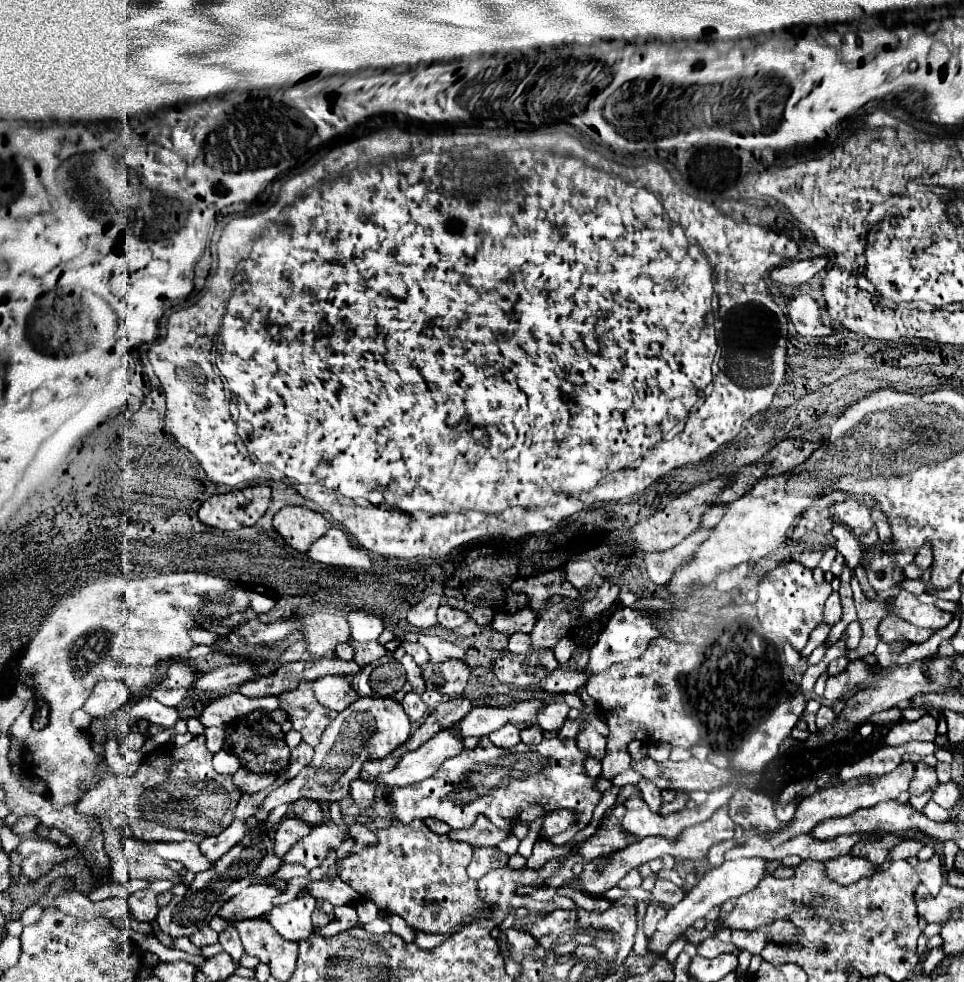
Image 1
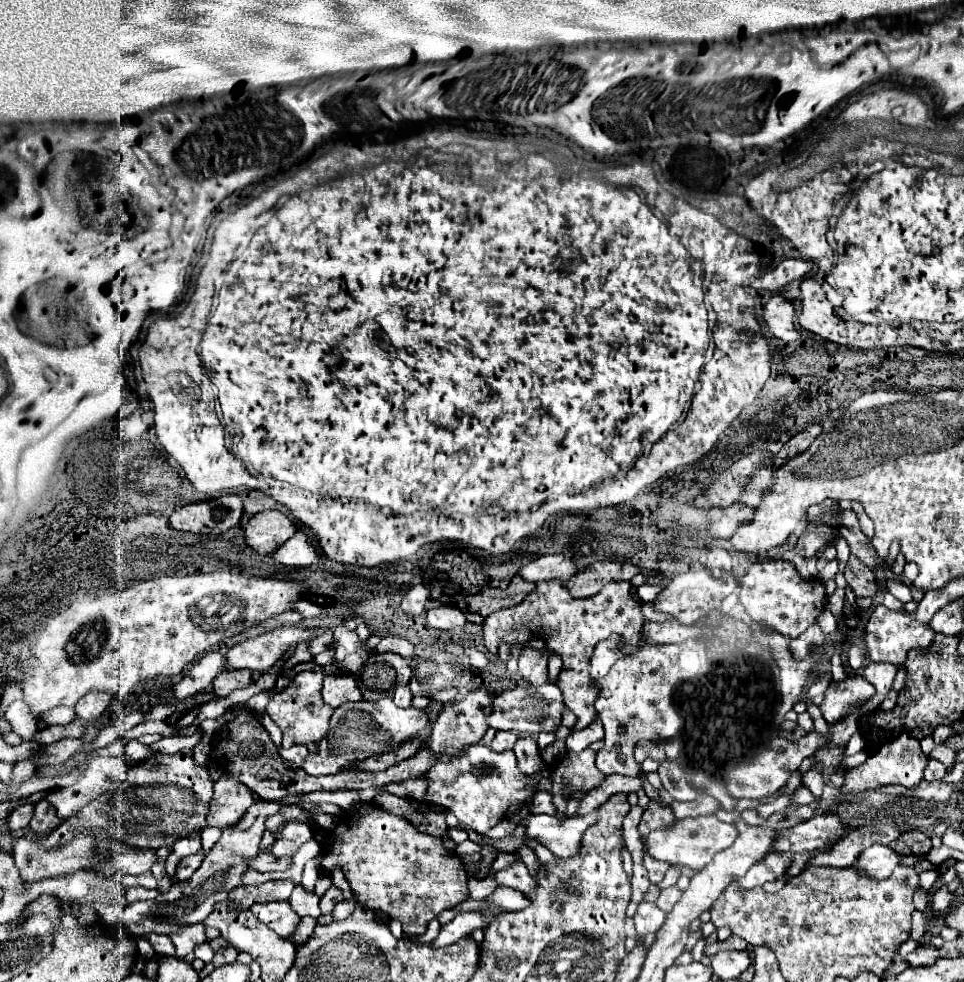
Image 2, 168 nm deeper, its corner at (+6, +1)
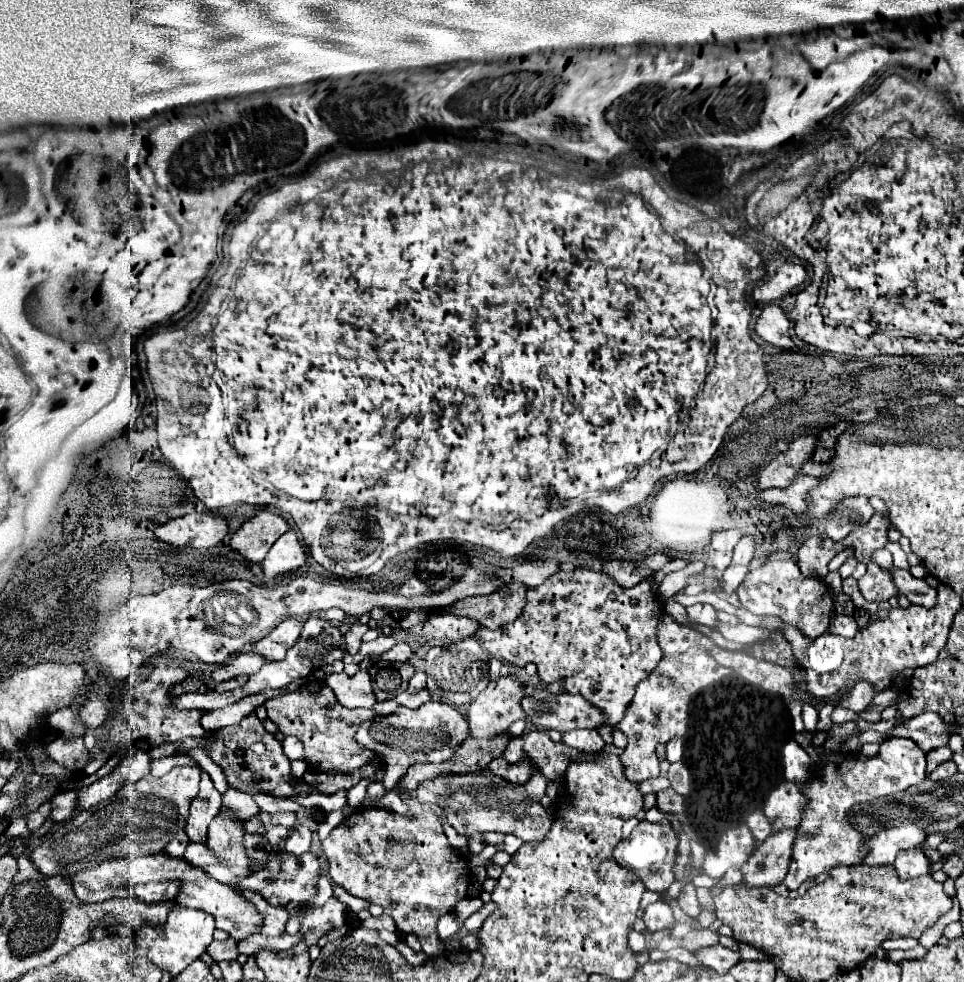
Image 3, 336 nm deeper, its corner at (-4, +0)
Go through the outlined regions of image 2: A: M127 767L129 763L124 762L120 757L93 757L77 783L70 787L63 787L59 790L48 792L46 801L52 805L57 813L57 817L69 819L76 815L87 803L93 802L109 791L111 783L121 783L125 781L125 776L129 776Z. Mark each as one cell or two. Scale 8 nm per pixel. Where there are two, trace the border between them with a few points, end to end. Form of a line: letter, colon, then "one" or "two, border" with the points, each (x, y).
A: one

